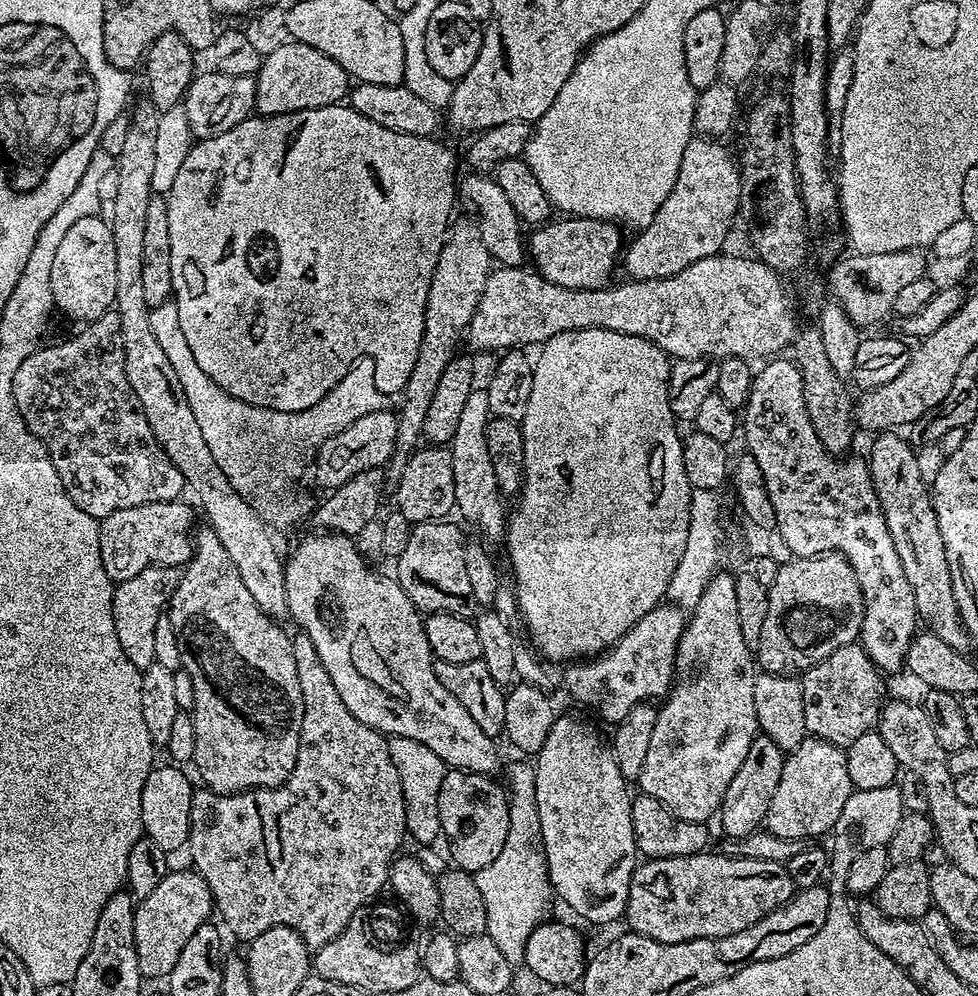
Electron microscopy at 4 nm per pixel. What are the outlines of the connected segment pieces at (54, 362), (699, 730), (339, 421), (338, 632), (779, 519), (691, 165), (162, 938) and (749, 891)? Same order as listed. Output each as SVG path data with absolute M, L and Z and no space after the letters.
M115 310L102 314L102 318L85 323L84 328L77 336L72 336L69 340L64 340L61 344L52 344L37 348L22 366L18 366L18 374L14 374L14 402L18 402L18 410L26 422L26 426L40 439L46 446L50 462L54 470L58 470L58 478L62 478L62 486L66 490L68 497L86 514L103 518L114 514L114 510L126 510L130 506L146 506L150 502L166 502L167 500L179 500L185 491L182 474L178 474L178 466L166 458L162 446L154 438L154 430L150 430L150 422L146 422L146 414L142 414L142 406L130 390L130 382L126 382L126 366L124 365L124 347L122 346L122 322L118 318Z
M717 571L712 581L706 586L706 590L702 590L702 596L698 598L698 602L692 607L690 615L687 617L684 633L678 642L678 650L676 651L674 683L666 699L659 705L656 721L654 722L654 735L650 737L646 762L642 766L642 774L638 781L639 791L643 795L662 802L662 806L666 806L678 818L698 822L699 824L711 821L711 816L713 819L719 813L720 803L726 794L726 786L730 786L734 774L738 774L738 766L742 766L742 761L745 760L746 754L750 750L750 742L754 742L754 738L758 734L756 715L754 714L754 682L758 675L758 665L754 659L753 649L746 642L746 638L742 638L742 625L738 623L738 602L734 595L736 576L733 573L730 574L724 571Z
M175 299L162 302L162 306L151 309L150 327L158 337L158 343L162 346L162 351L166 354L170 366L174 366L174 371L178 374L178 382L182 382L186 402L190 402L190 411L194 413L194 419L198 421L211 456L218 461L222 474L226 474L226 478L230 478L230 486L234 486L234 490L238 490L238 494L242 494L244 499L251 504L252 509L269 525L292 524L295 520L302 519L304 515L305 519L309 515L310 504L308 508L306 497L291 496L288 493L292 480L298 479L303 474L304 467L307 464L309 467L310 461L320 451L320 447L334 434L346 430L346 426L358 422L358 418L362 418L366 414L385 411L384 396L380 393L379 386L376 385L378 372L371 356L357 358L352 363L352 369L342 378L342 382L338 382L338 386L334 386L334 390L330 390L322 399L314 402L314 406L297 412L270 410L262 406L254 406L250 402L242 402L238 398L226 394L226 390L222 390L222 386L218 386L218 382L214 382L214 378L210 378L206 374L206 370L202 370L202 366L198 366L190 345L186 343L186 333L182 331Z
M316 534L308 536L284 560L286 578L286 602L288 616L296 619L303 635L308 636L334 682L334 690L346 702L346 710L375 732L383 732L385 737L401 736L422 742L429 750L434 750L438 758L449 769L461 772L495 773L500 764L493 737L482 734L478 722L470 718L462 702L438 682L434 674L430 642L424 633L421 613L406 598L402 586L391 575L383 576L375 572L373 565L364 559L357 541L350 536L339 534Z
M772 358L763 365L764 369L757 371L752 377L752 389L748 395L748 401L745 402L742 409L742 440L746 443L746 451L758 462L758 470L762 470L762 478L766 486L766 494L770 498L770 506L774 510L776 519L775 531L780 534L782 541L786 542L792 551L793 557L802 556L823 556L825 552L838 552L848 560L856 581L860 587L861 600L864 603L864 613L862 614L862 624L858 635L858 643L863 648L864 653L871 658L881 673L896 672L899 668L905 667L910 642L918 631L918 617L916 615L916 603L914 594L910 590L910 584L906 582L906 574L902 570L902 562L898 562L898 552L894 550L894 540L890 538L890 530L886 526L886 518L882 514L882 506L878 502L878 494L874 490L872 475L868 473L868 465L863 459L844 460L848 458L837 458L833 453L828 452L822 446L818 434L814 434L814 426L810 426L810 414L806 414L806 398L802 390L802 374L798 366L792 363L788 358Z
M699 134L682 150L682 163L674 190L666 194L666 202L654 214L645 228L639 229L632 245L622 252L622 268L633 280L661 280L694 266L702 258L721 251L728 240L732 219L740 210L740 166L734 152L716 138Z
M169 870L158 882L151 894L146 894L136 904L134 913L134 950L138 956L138 970L141 977L152 980L166 978L178 962L178 954L186 947L186 942L194 935L198 926L209 923L214 916L214 905L210 886L195 870L176 872Z
M705 850L693 856L678 858L645 859L637 863L636 872L630 882L628 905L624 907L624 916L633 933L645 936L654 942L677 944L690 942L698 938L726 938L754 926L766 914L775 908L783 908L791 900L794 889L790 882L787 867L781 862L755 860L741 856L726 856L719 851Z

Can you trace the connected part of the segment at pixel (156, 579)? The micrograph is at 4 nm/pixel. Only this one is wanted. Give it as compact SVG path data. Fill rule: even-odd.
M147 568L142 570L142 574L134 574L134 578L119 581L112 589L114 630L126 658L130 658L130 662L138 669L143 670L156 663L154 626L158 626L158 618L165 611L172 592L176 589L177 579L178 572L175 568Z

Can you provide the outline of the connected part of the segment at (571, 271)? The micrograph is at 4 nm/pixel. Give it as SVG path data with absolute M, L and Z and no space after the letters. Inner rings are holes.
M574 216L560 218L557 224L545 222L535 229L533 236L526 240L526 252L530 257L530 264L541 276L563 288L602 288L613 279L612 267L617 267L618 257L622 252L620 244L621 229L610 220L591 220L588 216Z

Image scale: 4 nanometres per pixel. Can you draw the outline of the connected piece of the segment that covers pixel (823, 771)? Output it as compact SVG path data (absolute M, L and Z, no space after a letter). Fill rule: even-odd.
M806 738L790 753L782 766L782 782L770 798L767 831L778 838L808 842L811 836L827 837L838 821L846 800L854 791L846 770L846 751L839 744Z

